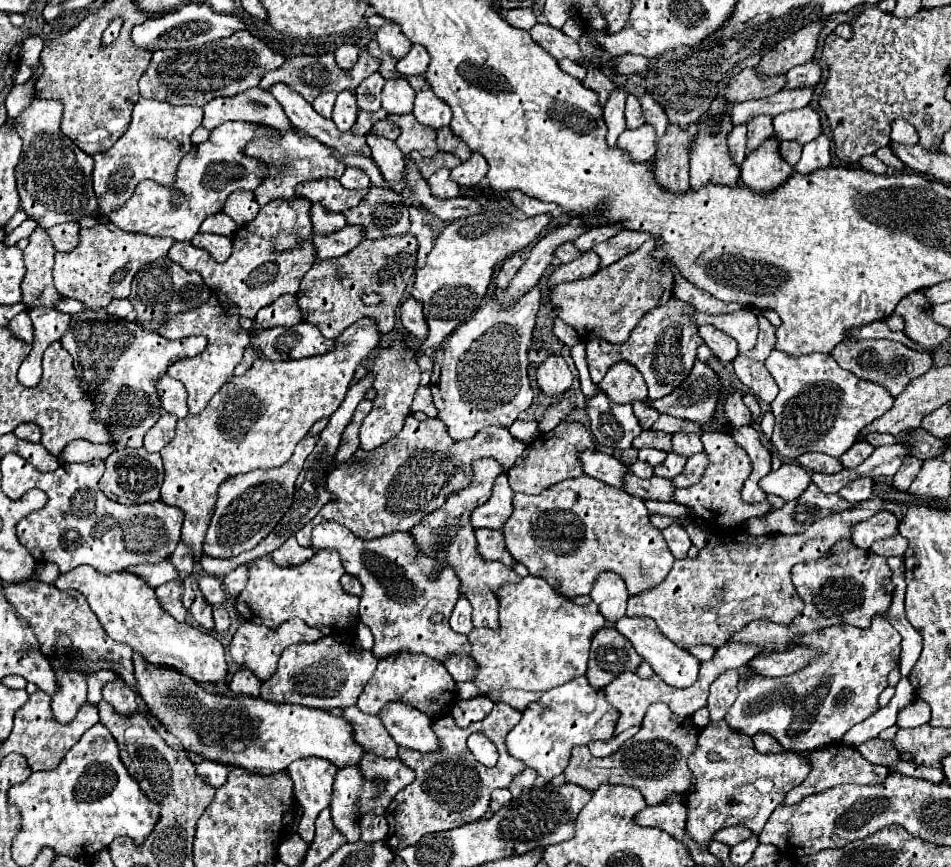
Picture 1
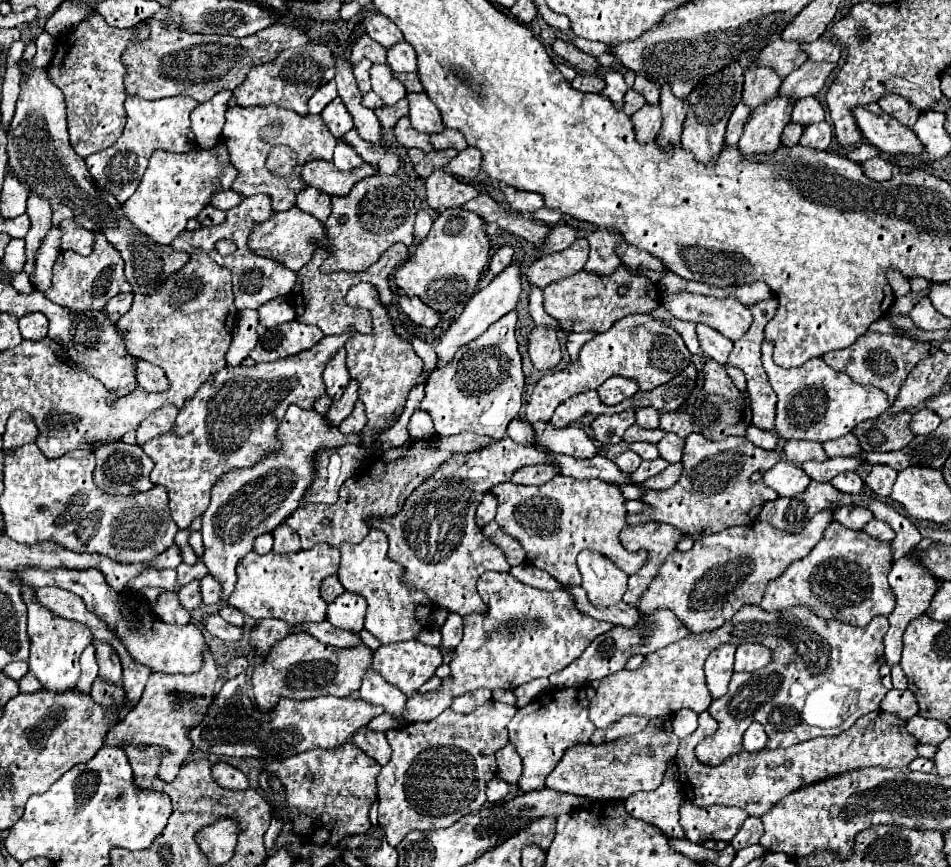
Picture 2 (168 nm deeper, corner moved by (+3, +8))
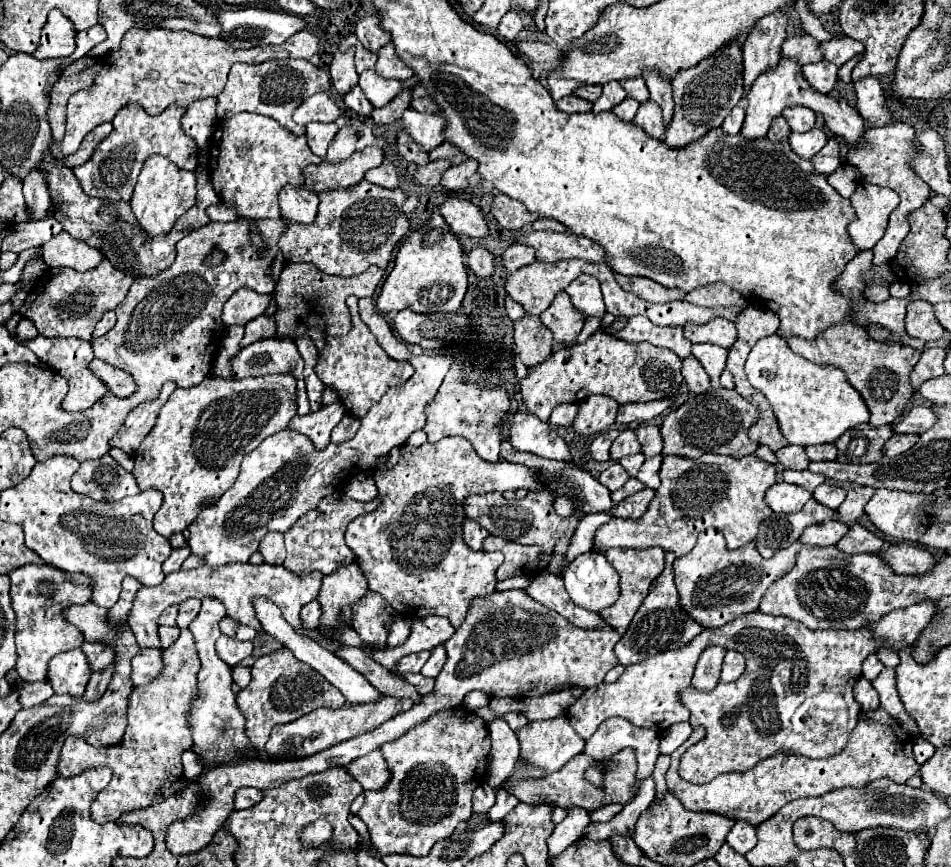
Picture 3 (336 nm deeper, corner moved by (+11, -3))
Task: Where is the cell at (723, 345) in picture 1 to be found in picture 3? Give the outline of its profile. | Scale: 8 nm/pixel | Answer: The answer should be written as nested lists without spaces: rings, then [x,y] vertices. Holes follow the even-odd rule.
[[[696,343],[696,345],[692,345],[692,355],[702,363],[702,367],[710,375],[710,379],[718,379],[726,367],[728,351],[718,345]]]

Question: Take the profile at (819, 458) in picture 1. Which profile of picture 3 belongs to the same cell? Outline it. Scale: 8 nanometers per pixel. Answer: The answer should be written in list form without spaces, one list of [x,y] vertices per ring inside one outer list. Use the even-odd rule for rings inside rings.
[[[786,445],[780,451],[776,451],[776,457],[786,469],[802,471],[802,469],[808,469],[808,463],[810,463],[810,459],[804,453],[804,447],[800,445]]]

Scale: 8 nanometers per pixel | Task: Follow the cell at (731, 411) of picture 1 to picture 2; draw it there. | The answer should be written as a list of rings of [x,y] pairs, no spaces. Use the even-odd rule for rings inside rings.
[[[708,360],[704,366],[706,380],[704,380],[704,390],[708,394],[718,394],[726,396],[726,400],[738,400],[740,390],[732,384],[732,378],[728,376],[726,368],[714,360]]]

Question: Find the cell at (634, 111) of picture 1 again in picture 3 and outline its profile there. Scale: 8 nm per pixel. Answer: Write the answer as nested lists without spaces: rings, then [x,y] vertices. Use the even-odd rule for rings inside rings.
[[[626,97],[626,99],[624,99],[622,103],[618,103],[612,111],[614,111],[622,121],[632,121],[634,115],[636,115],[636,111],[638,111],[638,107],[640,107],[640,103],[638,103],[636,99]]]

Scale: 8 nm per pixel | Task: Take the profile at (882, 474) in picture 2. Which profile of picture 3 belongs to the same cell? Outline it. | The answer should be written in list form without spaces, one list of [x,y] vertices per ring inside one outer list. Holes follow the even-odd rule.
[[[856,487],[850,489],[844,503],[836,509],[836,521],[844,523],[844,525],[854,525],[856,519],[860,515],[864,515],[864,505],[868,503],[868,499],[872,497],[874,489],[872,487]]]

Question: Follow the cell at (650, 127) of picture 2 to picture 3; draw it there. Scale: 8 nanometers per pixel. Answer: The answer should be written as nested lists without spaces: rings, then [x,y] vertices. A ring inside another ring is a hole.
[[[648,99],[646,103],[640,105],[640,109],[638,109],[636,117],[634,117],[634,123],[640,125],[640,127],[642,127],[650,137],[654,137],[654,139],[662,139],[664,133],[666,133],[660,105],[654,103],[652,99]]]

